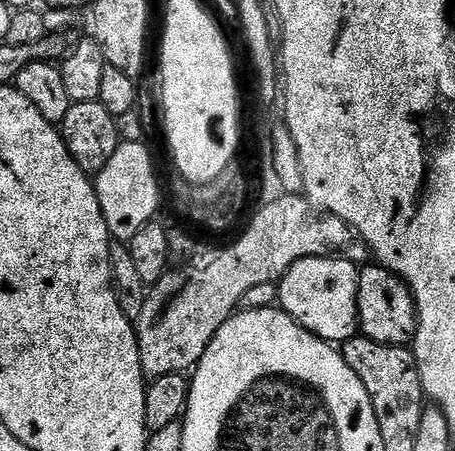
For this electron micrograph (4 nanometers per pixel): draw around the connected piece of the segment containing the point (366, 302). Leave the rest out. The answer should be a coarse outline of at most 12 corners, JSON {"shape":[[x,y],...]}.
{"shape":[[380,264],[357,279],[360,333],[409,346],[417,305],[407,283]]}

